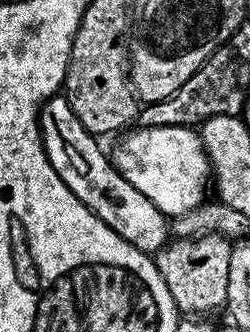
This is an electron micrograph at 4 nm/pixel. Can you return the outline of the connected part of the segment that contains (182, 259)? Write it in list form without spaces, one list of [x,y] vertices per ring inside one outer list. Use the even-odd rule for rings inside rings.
[[[189,237],[168,240],[163,248],[157,250],[153,260],[161,279],[165,279],[165,287],[169,287],[169,295],[173,295],[173,303],[183,315],[211,315],[214,309],[222,310],[229,295],[229,259],[232,242],[225,237]]]

